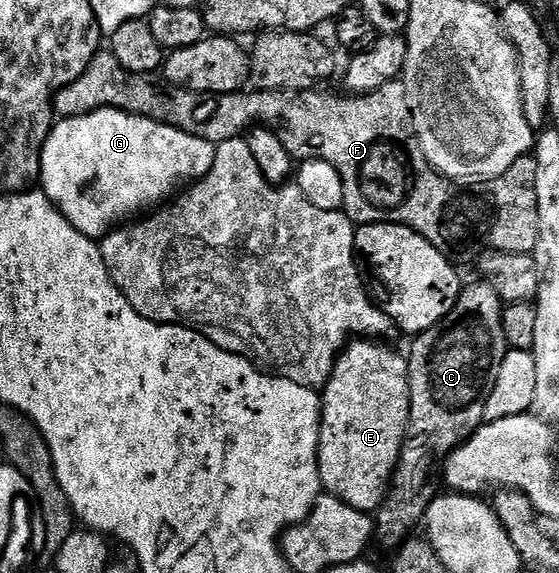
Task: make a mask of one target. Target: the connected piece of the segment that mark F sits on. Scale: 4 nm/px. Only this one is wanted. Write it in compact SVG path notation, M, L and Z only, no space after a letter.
M101 51L97 53L92 62L82 71L82 75L78 75L78 79L74 79L74 83L70 83L64 89L57 89L54 98L54 113L57 118L63 119L66 117L81 117L87 113L93 113L99 109L120 109L124 113L130 115L138 115L145 117L151 121L157 121L163 125L174 127L178 131L186 131L190 135L198 135L198 139L206 139L213 143L221 141L229 141L235 137L241 136L245 131L253 128L259 123L263 128L274 131L274 135L278 135L278 139L282 139L282 143L286 147L286 151L297 162L302 161L318 161L322 160L330 163L334 167L334 171L338 171L338 175L342 175L342 195L344 196L343 213L355 223L361 225L404 225L408 229L412 229L418 235L422 235L433 247L445 257L449 259L457 259L456 257L472 257L483 254L486 251L494 253L510 253L513 252L512 245L512 221L528 221L535 223L538 219L538 191L536 190L536 180L538 179L538 163L535 156L529 155L520 157L518 163L514 163L514 167L510 167L510 171L506 171L502 175L485 180L481 189L476 189L473 193L463 193L461 186L455 180L449 179L436 172L432 164L426 159L426 155L420 146L420 140L416 137L414 131L414 123L410 115L410 107L406 99L406 87L403 80L397 79L386 83L382 87L378 87L372 93L361 93L359 95L347 95L348 97L339 97L336 93L320 93L319 88L315 89L261 89L259 91L241 91L239 93L195 93L189 89L183 89L177 85L171 85L168 81L161 79L156 75L147 73L131 73L126 71L118 63L118 59L114 59L114 55L110 51Z

